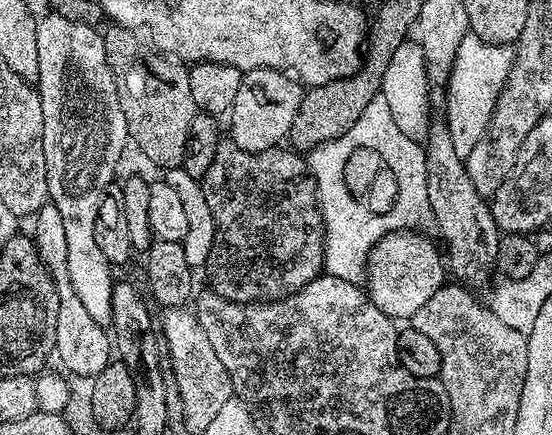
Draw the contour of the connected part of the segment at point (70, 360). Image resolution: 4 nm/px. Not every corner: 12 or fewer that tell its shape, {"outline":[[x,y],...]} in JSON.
{"outline":[[53,204],[33,217],[36,248],[59,298],[55,344],[69,375],[112,362],[109,331],[70,282],[66,226]]}

